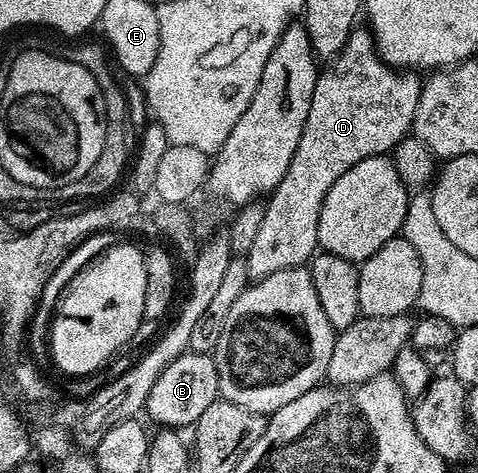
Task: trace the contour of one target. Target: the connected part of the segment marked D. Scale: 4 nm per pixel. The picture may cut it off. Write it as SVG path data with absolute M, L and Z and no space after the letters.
M357 25L345 38L340 53L326 66L329 68L326 71L324 68L318 74L315 93L311 97L311 109L307 109L307 125L303 125L303 137L299 137L299 145L287 165L287 173L268 196L259 233L255 233L255 241L247 248L250 280L262 279L279 269L308 264L318 250L319 209L331 185L335 185L335 181L339 181L339 177L343 177L351 165L359 165L359 161L364 159L392 152L410 134L415 109L419 105L422 80L416 79L413 76L416 74L405 69L392 71L388 65L379 54L372 30L365 28L364 31L361 25Z

